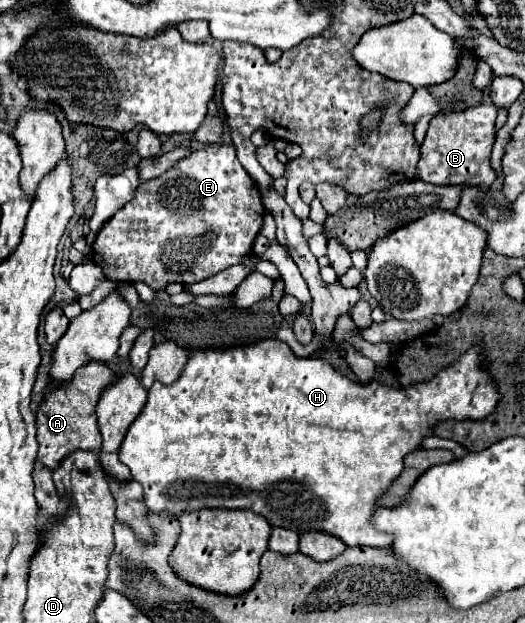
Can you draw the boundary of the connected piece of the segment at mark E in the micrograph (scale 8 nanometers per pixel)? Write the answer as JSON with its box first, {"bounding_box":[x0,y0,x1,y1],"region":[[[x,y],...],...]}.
{"bounding_box":[93,144,265,290],"region":[[[211,144],[193,152],[193,156],[175,164],[171,178],[153,178],[135,190],[135,198],[127,202],[113,218],[109,218],[93,244],[93,260],[101,264],[105,278],[111,282],[145,282],[153,290],[161,290],[171,282],[193,284],[215,276],[217,272],[239,264],[241,256],[251,252],[251,244],[261,230],[265,206],[257,184],[245,172],[235,156],[235,146]]]}

